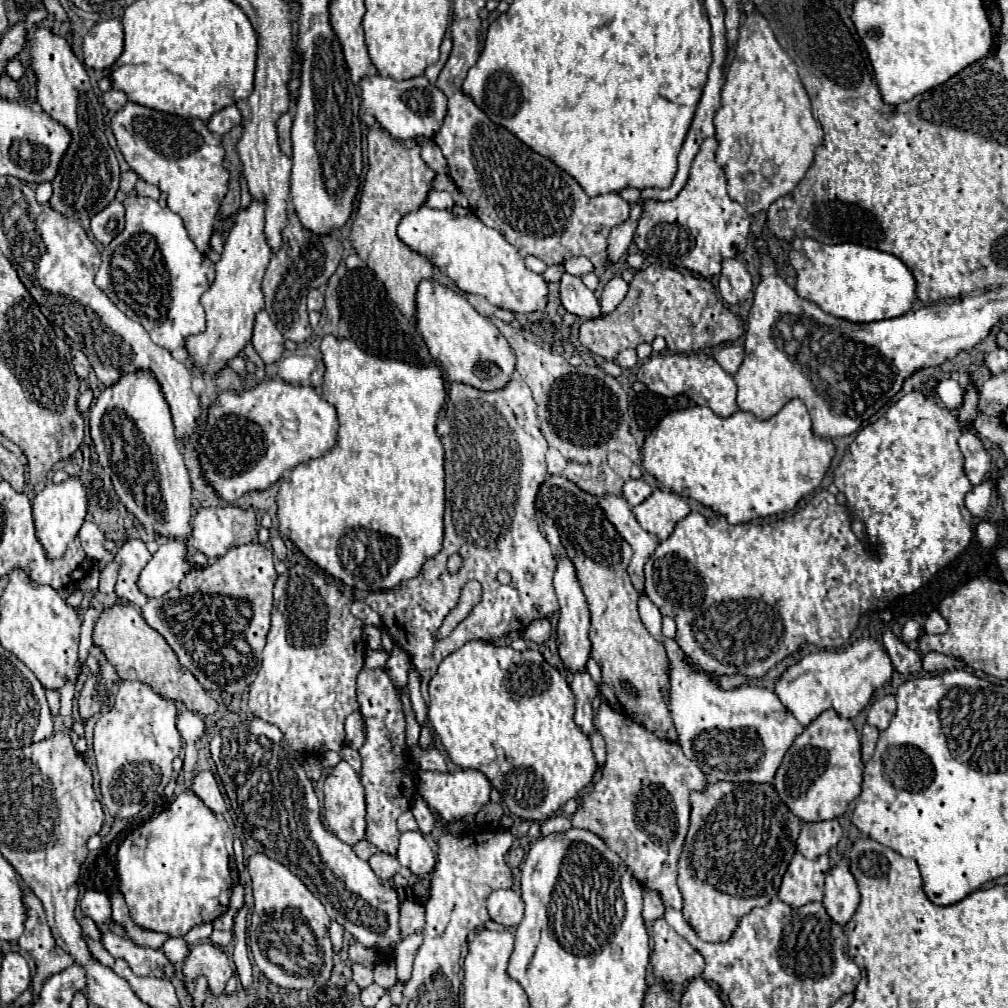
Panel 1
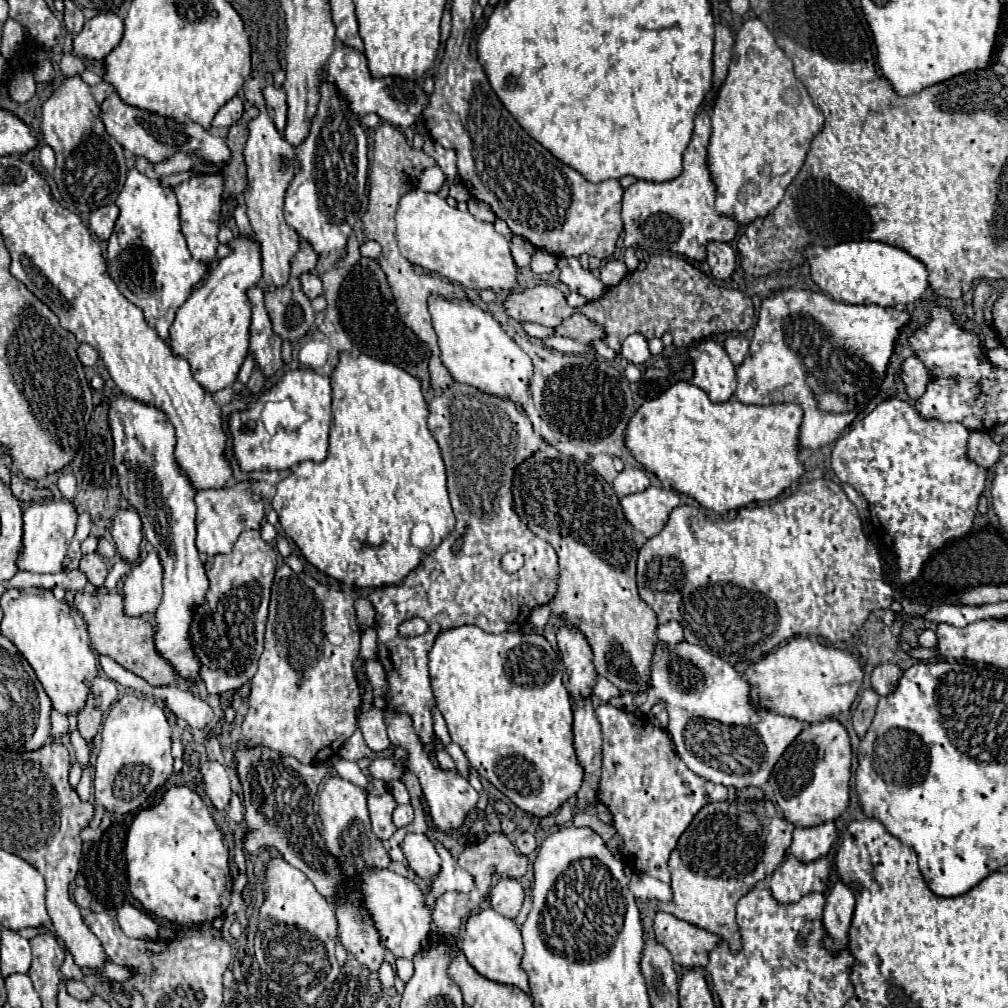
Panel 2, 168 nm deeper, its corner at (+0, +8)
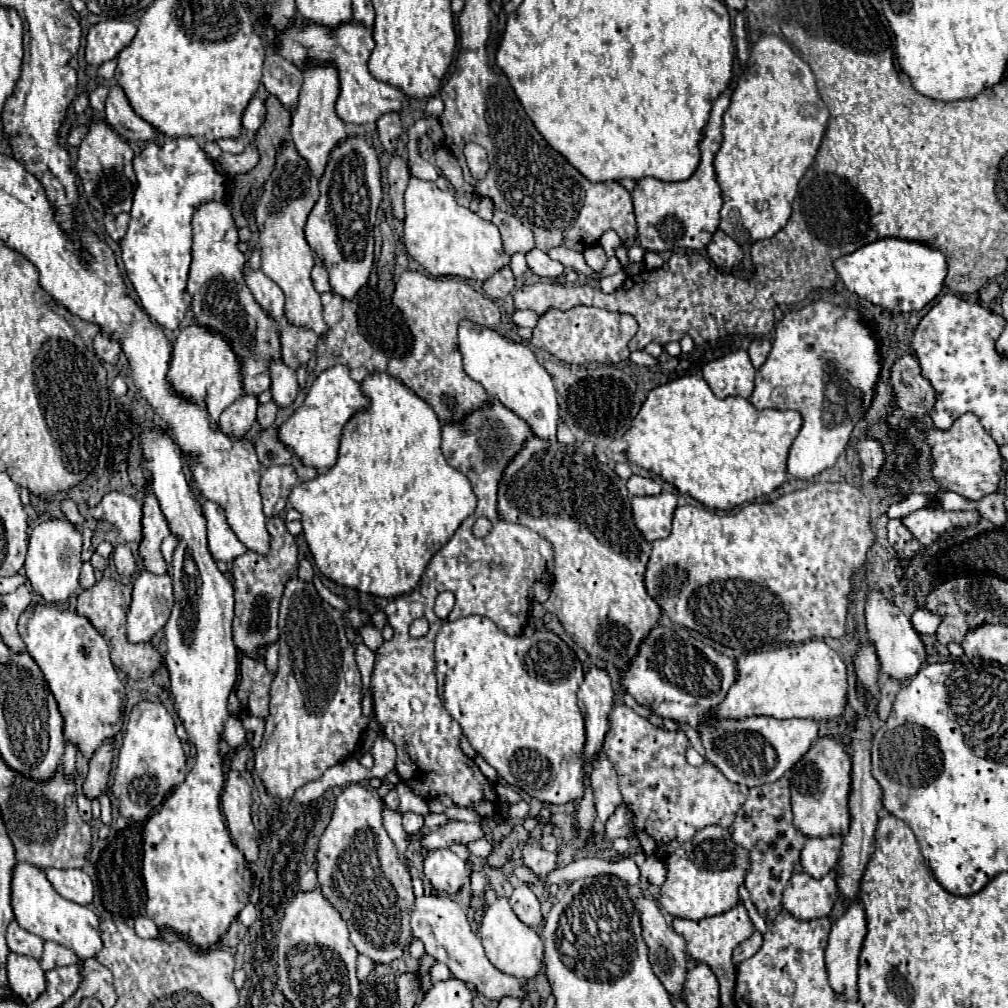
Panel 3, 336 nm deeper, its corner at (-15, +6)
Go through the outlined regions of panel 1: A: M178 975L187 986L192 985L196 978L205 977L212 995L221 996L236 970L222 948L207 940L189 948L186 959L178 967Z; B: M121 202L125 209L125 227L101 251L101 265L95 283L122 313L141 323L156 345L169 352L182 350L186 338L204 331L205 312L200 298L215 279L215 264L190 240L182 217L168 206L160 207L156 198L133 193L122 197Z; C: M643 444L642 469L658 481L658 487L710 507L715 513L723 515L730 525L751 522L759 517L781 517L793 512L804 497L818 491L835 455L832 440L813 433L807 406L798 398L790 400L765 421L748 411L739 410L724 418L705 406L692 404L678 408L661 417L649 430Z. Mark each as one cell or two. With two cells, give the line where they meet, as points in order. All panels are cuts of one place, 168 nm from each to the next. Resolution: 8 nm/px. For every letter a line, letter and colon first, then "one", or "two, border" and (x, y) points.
A: one
B: one
C: one

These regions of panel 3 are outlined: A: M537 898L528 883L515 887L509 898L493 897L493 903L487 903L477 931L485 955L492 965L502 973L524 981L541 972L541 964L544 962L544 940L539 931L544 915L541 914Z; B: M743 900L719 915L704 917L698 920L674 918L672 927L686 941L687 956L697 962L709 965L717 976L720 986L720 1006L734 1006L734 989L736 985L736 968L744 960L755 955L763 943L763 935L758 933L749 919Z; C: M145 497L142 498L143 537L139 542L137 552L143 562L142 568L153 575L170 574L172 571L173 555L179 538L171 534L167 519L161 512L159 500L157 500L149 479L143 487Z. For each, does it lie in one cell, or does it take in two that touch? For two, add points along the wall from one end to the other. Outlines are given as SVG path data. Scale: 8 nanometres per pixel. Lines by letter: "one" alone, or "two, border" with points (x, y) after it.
A: two, border (508, 898), (508, 903), (514, 914), (522, 922), (538, 929)
B: two, border (755, 931), (733, 950), (731, 961), (735, 968)
C: two, border (170, 535), (160, 544), (162, 556), (169, 563)

